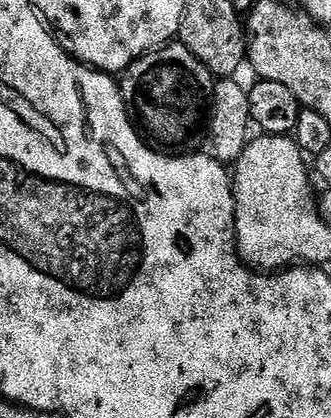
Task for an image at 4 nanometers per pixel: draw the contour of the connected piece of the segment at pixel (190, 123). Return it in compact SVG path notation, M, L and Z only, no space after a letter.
M167 44L159 50L152 50L142 58L137 58L121 75L122 99L130 111L133 121L146 125L145 133L155 143L163 142L166 146L186 146L182 148L198 148L203 145L210 128L210 106L214 103L214 83L216 79L188 48L181 44Z

